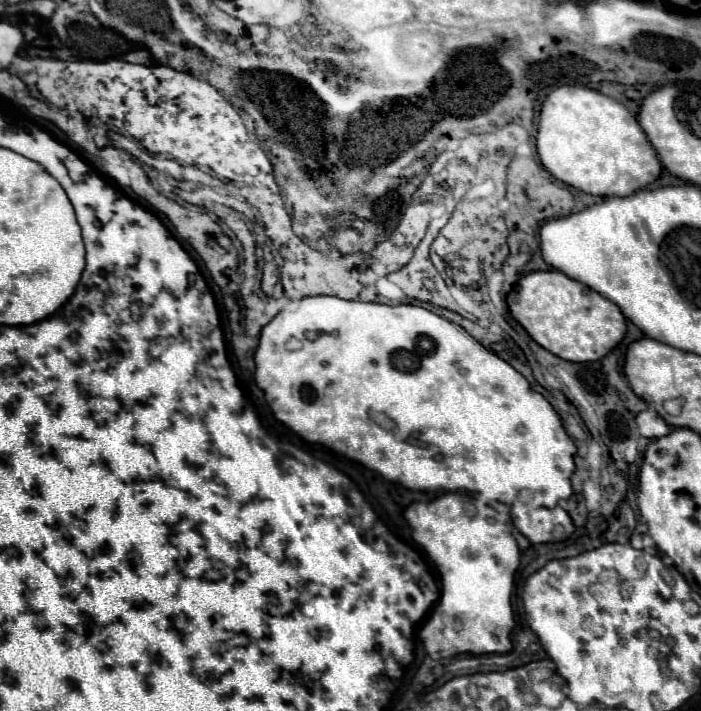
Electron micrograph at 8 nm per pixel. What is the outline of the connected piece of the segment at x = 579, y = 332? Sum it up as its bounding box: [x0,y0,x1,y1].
[507,270,627,362]

